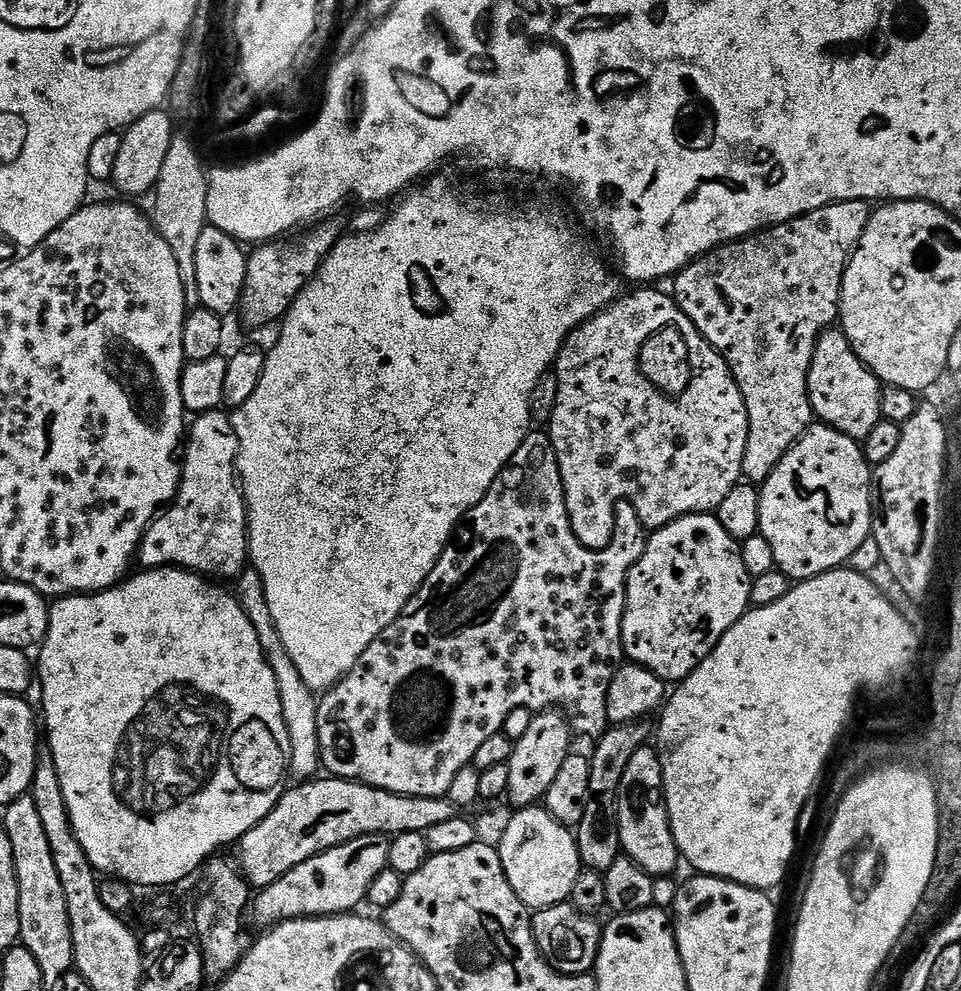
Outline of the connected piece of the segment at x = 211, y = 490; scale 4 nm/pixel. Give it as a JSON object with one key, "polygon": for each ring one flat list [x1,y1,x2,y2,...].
{"polygon":[[223,411,201,412,195,417,196,420,191,421,190,427,186,432,186,443,182,448,182,467,180,469,180,488,176,492,176,499,171,504,167,505,157,515,156,519,148,525,147,532,144,533,142,542,140,543,140,551,138,553,138,564,141,569,147,570,150,568,187,568,190,572,198,572,208,578,220,578,216,576,232,576,231,578,239,577,249,563,248,555,248,508,244,504,244,494,240,487,238,473,236,470,236,455,238,454,238,438,234,434,234,426,231,419,227,415,223,416]]}

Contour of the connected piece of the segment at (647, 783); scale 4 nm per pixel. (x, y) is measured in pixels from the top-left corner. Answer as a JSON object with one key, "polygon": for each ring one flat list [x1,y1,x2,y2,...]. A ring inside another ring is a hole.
{"polygon":[[645,746,630,758,626,774,622,774,622,786,618,790,618,830,623,855,629,856,646,874,654,878,668,876,679,864,682,857,674,842,674,834,664,801,664,775,659,751]]}

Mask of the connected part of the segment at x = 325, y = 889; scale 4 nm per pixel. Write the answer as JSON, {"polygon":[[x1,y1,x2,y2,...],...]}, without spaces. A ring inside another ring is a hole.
{"polygon":[[370,834,369,836,359,836,342,846,334,846,282,874,278,882,270,886,259,889,255,893,254,899,250,905,250,920,260,927,260,930,275,928,283,920,304,920,307,916,343,916,351,913,361,903,362,905,368,899,370,882,382,874,382,870,388,867,388,855,390,854,390,840,384,834]]}

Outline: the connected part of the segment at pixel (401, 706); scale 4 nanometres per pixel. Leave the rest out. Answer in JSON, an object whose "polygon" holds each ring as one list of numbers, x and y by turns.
{"polygon":[[529,431,528,437,518,446,514,458,498,474,494,486,468,511,460,521,451,541,442,550,434,570,422,582,422,586,410,598,406,610,358,658,358,662,344,675,334,687,319,697,318,710,318,742,320,743,320,762,325,773,338,780,355,780,357,784,369,784,372,788,381,788,403,796,442,796,447,797,450,782,454,782,454,774,458,770,472,764,474,754,486,738,494,738,494,734,504,731,506,718,519,708,548,710,559,706,566,713,570,727,577,737,592,736,599,738,608,731,608,707,606,698,610,690,610,682,614,674,625,663,624,643,622,642,622,622,624,607,628,593,628,572,642,558,646,543,646,529,634,506,630,502,619,500,614,513,614,527,608,545,599,550,588,548,574,534,572,520,566,510,566,498,562,478,558,470,556,455,552,449,552,439,547,431]]}

